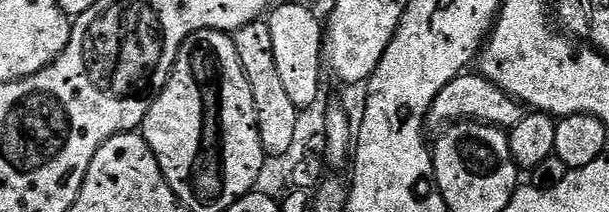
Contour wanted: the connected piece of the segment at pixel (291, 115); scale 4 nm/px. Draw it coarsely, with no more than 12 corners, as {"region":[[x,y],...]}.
{"region":[[264,19],[232,33],[266,157],[287,154],[298,108]]}

